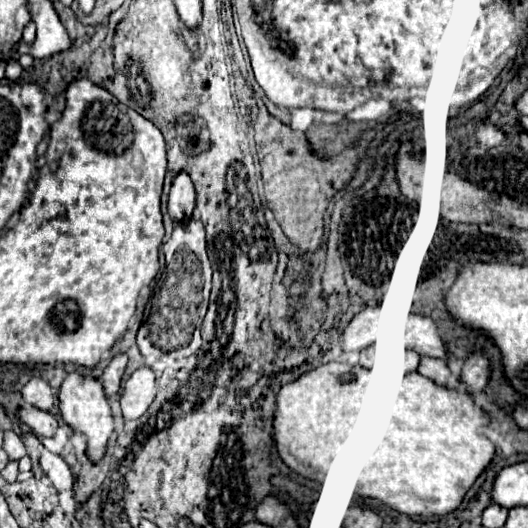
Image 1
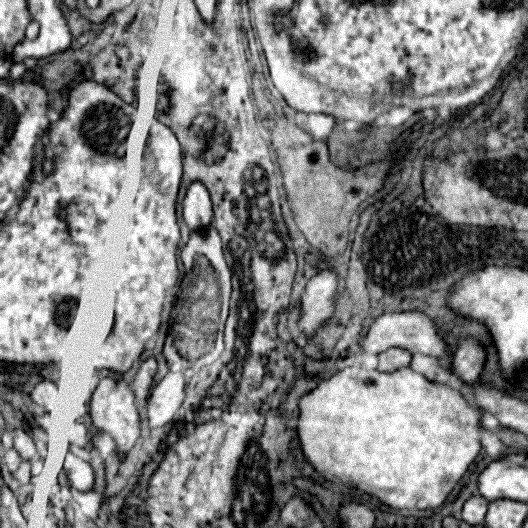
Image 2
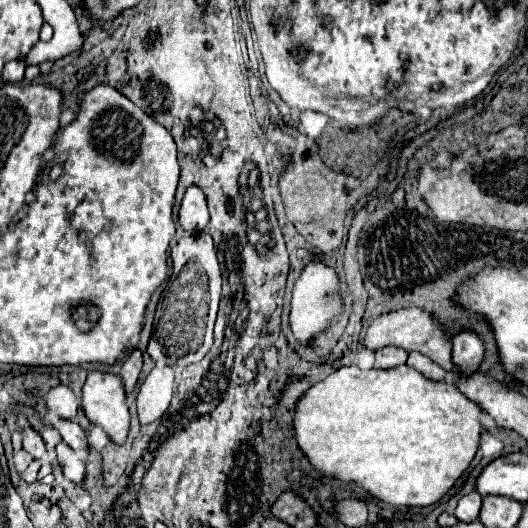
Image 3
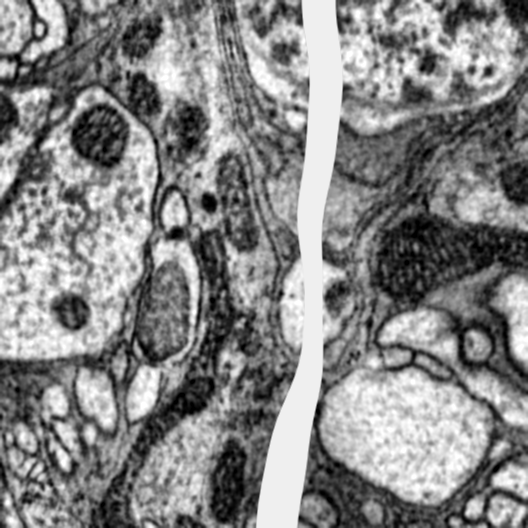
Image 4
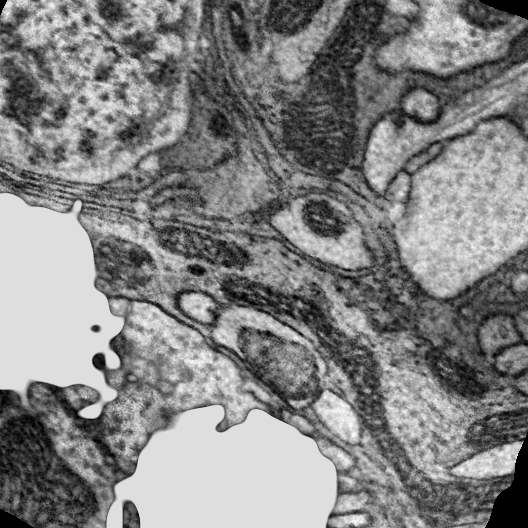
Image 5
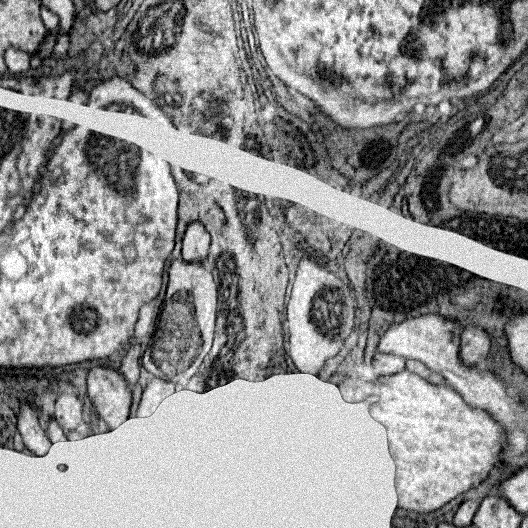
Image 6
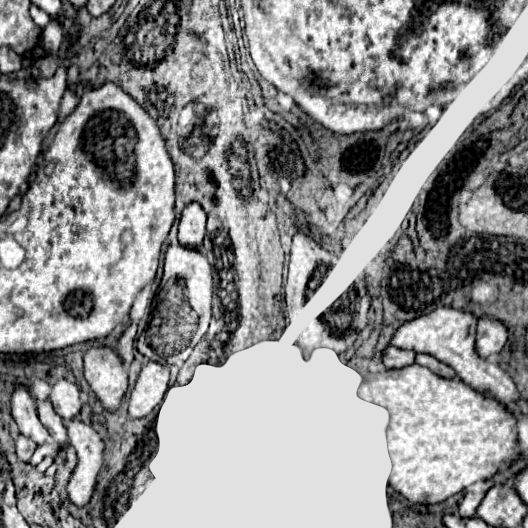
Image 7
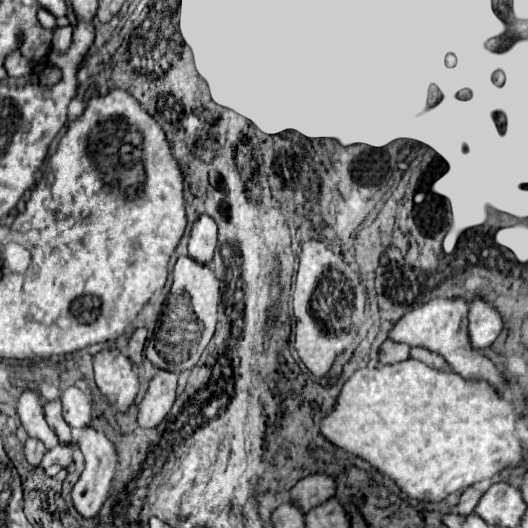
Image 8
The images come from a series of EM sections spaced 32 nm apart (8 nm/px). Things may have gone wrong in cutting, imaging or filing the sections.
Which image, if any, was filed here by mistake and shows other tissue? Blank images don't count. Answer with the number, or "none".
none

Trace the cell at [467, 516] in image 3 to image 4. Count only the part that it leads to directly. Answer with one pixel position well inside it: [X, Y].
[475, 507]

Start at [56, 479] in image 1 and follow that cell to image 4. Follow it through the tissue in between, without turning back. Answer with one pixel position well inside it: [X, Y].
[62, 458]

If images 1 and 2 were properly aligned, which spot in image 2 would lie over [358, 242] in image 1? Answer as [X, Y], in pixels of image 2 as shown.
[379, 247]

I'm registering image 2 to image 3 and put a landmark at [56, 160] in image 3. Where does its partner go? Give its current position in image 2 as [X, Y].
[47, 157]

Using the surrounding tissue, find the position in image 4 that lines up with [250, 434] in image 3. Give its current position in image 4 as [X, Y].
[234, 432]

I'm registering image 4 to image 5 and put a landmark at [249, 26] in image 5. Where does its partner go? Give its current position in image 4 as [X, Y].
[498, 153]

